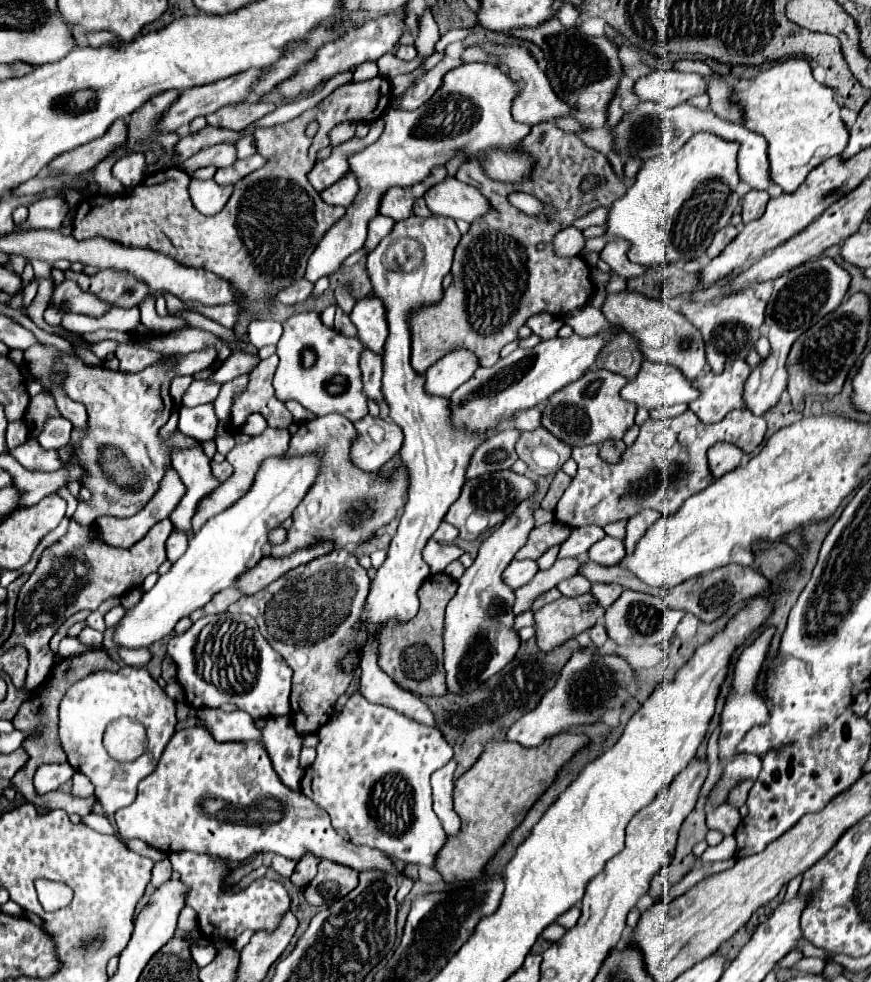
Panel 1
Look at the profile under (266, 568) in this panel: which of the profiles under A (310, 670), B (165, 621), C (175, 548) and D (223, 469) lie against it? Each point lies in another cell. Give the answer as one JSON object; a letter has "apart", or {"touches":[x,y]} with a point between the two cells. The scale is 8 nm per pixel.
{"A":{"touches":[286,573]},"B":{"touches":[256,565]},"C":"apart","D":"apart"}

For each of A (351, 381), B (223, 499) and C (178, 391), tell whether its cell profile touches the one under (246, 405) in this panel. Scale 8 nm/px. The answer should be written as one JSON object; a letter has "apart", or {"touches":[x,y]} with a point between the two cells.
{"A":{"touches":[273,378]},"B":{"touches":[277,427]},"C":"apart"}

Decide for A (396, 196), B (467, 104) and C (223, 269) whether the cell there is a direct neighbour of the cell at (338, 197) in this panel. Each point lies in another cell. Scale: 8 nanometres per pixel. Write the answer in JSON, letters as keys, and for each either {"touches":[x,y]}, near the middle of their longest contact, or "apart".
{"A":"apart","B":{"touches":[358,184]},"C":{"touches":[331,204]}}

